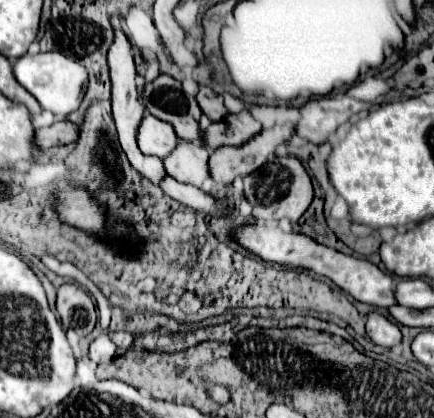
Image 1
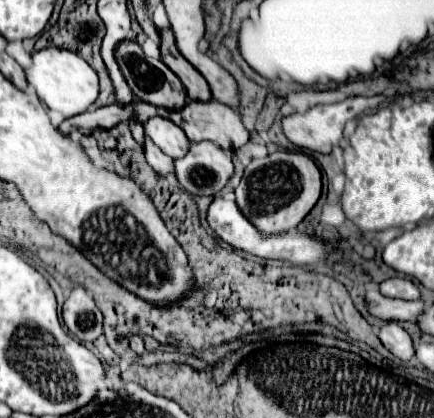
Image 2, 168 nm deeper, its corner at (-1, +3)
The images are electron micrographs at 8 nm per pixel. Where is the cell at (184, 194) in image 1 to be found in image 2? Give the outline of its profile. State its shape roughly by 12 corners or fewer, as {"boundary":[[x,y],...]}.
{"boundary":[[145,137],[145,159],[175,183],[173,161]]}

